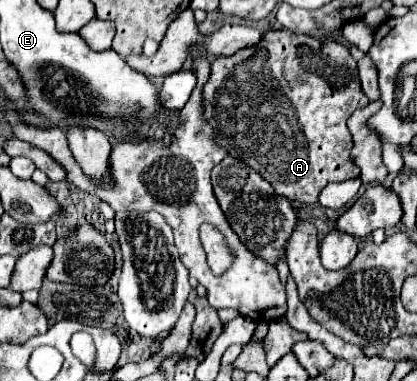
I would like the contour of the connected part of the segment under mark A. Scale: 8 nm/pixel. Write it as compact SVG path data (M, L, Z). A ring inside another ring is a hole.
M269 29L269 31L265 31L257 45L239 49L233 57L215 57L211 61L209 81L203 87L203 117L213 129L215 143L219 147L223 147L229 155L239 157L243 163L247 163L251 169L255 169L265 181L269 181L273 185L275 193L287 197L289 201L299 201L299 203L317 203L317 197L319 197L321 189L327 183L331 183L331 181L339 183L339 181L347 181L347 179L359 177L361 169L351 161L353 139L351 139L351 133L347 129L347 119L351 117L353 111L363 109L367 105L369 105L369 99L367 99L367 95L363 93L363 89L359 85L357 63L353 61L353 57L349 55L349 49L345 45L341 45L341 43L337 43L333 39L323 41L323 39L315 39L311 35L297 35L297 33L291 33L291 31L285 31L285 29ZM273 53L283 53L283 69L281 69L281 73L273 71Z

